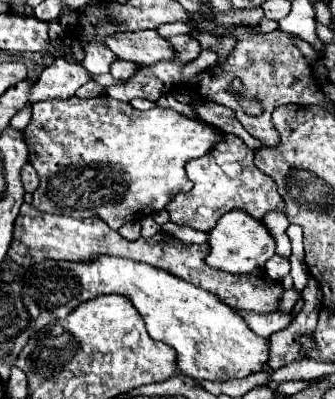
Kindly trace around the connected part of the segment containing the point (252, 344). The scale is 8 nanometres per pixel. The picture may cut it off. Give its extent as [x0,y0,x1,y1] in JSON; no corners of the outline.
[24,256,270,382]

